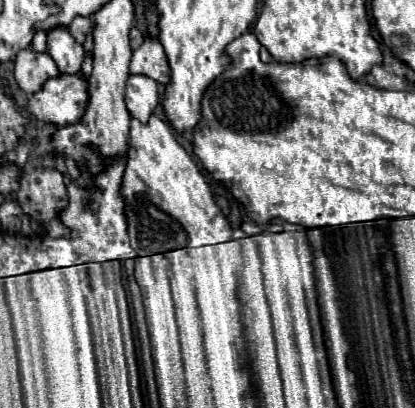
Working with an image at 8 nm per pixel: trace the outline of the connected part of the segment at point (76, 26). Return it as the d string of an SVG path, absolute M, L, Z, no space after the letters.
M76 17L76 19L70 23L68 29L70 29L70 33L74 35L74 39L76 39L78 43L84 43L90 27L92 27L92 19L90 19L90 17Z

